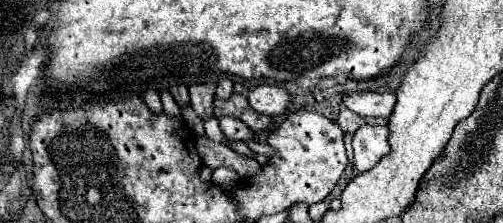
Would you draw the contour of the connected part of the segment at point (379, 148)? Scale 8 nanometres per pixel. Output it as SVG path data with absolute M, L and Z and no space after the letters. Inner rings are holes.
M363 126L353 136L353 174L371 170L389 152L387 126Z

